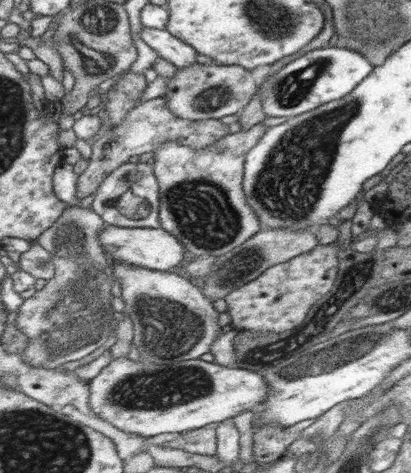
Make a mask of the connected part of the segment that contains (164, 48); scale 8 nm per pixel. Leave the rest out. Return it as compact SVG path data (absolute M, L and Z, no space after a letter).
M141 25L141 29L138 30L137 34L138 38L144 44L148 44L158 54L159 58L172 62L177 69L190 67L197 62L196 50L182 42L182 40L178 40L166 29L146 28Z

